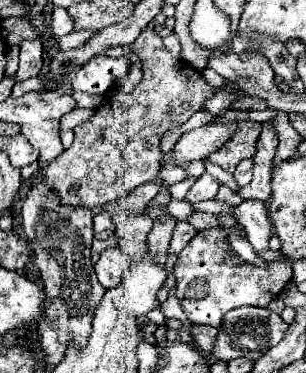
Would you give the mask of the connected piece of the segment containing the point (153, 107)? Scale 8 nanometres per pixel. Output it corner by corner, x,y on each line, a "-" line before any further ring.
143,29
141,35
133,43
133,51
143,63
141,83
133,89
133,93
121,93
119,97
97,107
95,115
89,121
75,127
73,129
73,133
75,133
73,145
69,149
65,149
61,153
61,157
57,161
53,161
45,171
45,183
51,189
55,189
55,193
59,193
63,205
93,209
93,207
99,207
101,203
115,201
115,199
131,193
135,187
139,187
143,183
149,183
161,169
159,141
161,141
163,133
183,125
195,111
203,109
205,97
209,97
215,91
213,87
209,87
203,81
203,77
197,69
193,69
185,61
177,61
165,49
161,37
155,31

